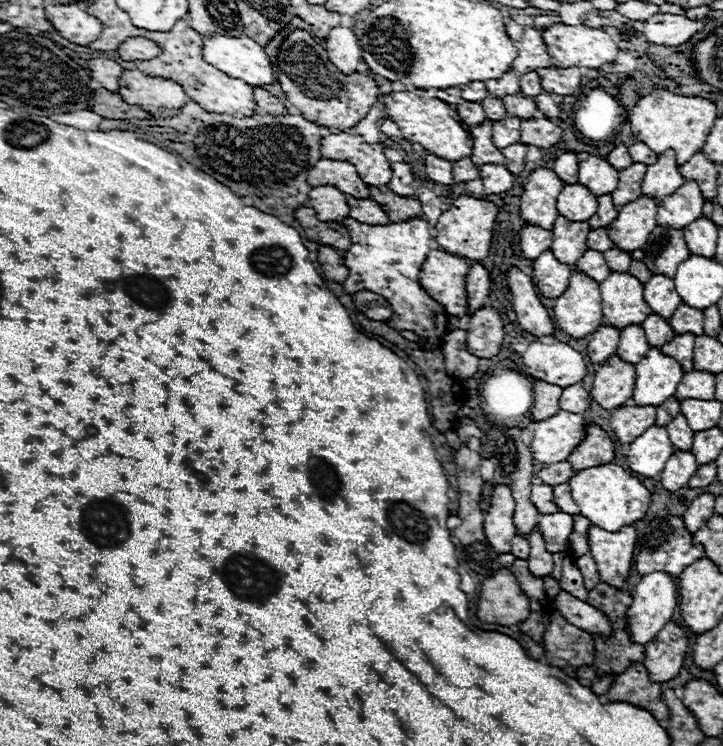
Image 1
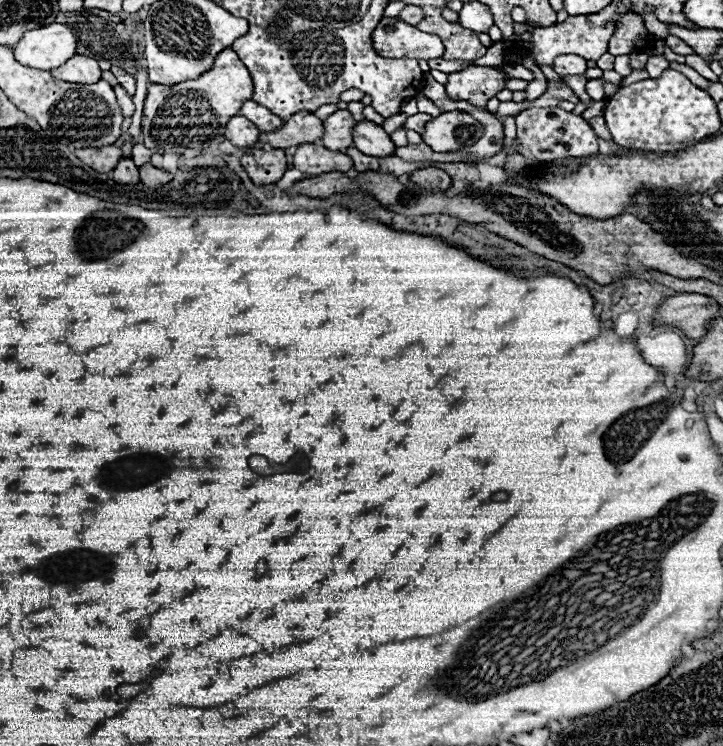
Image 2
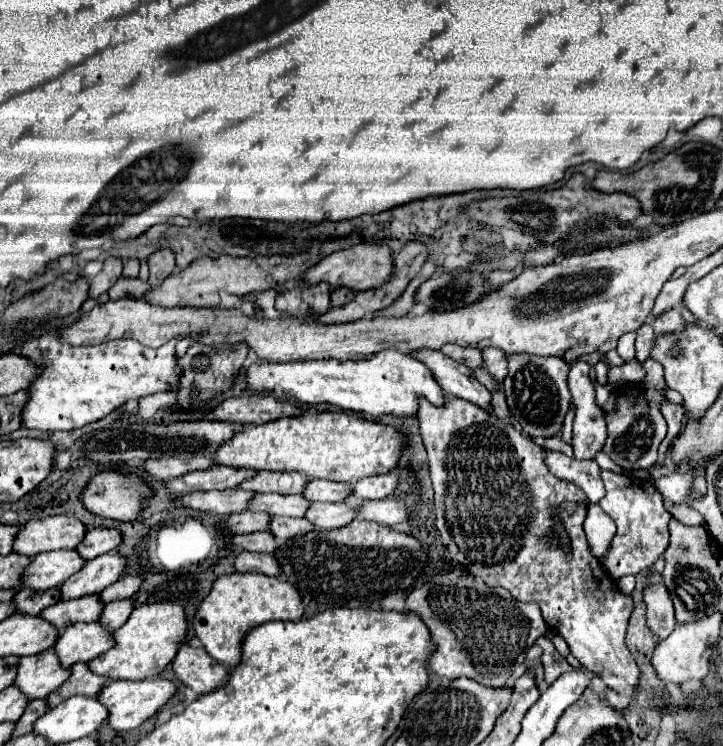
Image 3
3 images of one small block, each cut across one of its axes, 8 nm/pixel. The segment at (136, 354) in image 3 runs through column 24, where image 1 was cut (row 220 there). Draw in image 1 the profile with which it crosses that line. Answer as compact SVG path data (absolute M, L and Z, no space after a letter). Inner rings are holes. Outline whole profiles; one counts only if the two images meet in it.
M344 218L342 224L350 232L350 240L352 240L350 248L342 252L344 264L350 270L350 276L344 282L346 292L354 294L358 290L370 290L374 294L380 294L394 312L386 324L394 330L414 332L420 338L418 346L422 350L436 350L448 332L448 314L418 284L420 266L432 248L428 220L410 218L406 222L372 226L372 224L362 224L354 218Z

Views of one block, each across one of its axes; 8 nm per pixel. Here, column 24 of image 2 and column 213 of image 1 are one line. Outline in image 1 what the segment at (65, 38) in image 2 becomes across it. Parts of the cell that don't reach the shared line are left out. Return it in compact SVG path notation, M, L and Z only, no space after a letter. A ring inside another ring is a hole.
M202 36L202 58L226 72L230 78L246 80L252 86L264 86L274 82L274 70L264 54L262 46L248 36Z

